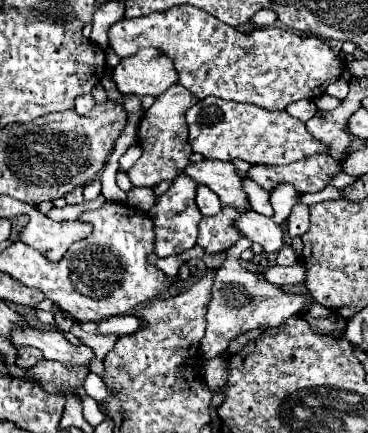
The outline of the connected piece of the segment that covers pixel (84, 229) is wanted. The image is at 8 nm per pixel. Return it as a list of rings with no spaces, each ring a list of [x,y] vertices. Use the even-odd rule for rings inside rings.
[[[29,206],[29,216],[29,222],[19,232],[19,240],[49,256],[49,260],[61,260],[73,242],[83,240],[91,232],[89,224],[79,224],[79,220],[53,222],[33,206]]]

